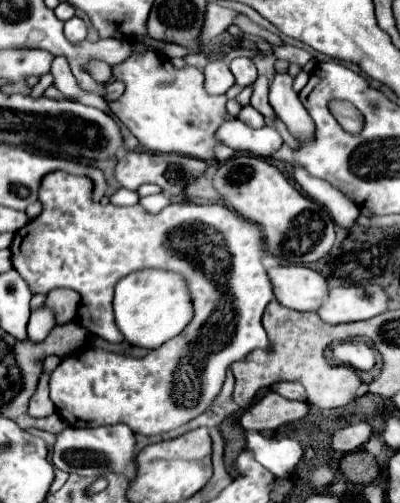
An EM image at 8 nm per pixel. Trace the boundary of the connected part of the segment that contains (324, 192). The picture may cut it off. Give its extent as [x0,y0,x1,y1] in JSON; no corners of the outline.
[295,168,359,230]

